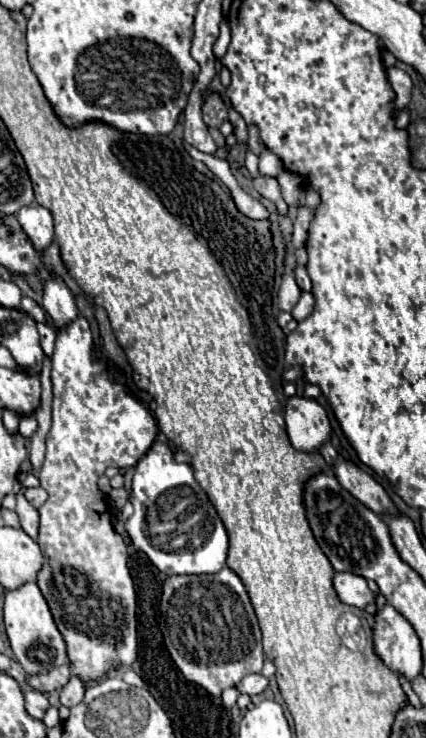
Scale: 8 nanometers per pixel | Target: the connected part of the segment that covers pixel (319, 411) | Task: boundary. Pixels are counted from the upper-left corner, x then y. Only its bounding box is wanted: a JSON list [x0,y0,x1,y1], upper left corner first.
[285,396,331,452]

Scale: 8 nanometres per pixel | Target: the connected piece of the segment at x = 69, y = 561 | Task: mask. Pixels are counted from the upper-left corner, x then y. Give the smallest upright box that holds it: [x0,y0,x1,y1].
[37,316,157,680]

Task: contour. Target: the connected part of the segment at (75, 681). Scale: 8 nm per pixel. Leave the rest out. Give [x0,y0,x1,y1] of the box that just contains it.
[61,678,85,708]

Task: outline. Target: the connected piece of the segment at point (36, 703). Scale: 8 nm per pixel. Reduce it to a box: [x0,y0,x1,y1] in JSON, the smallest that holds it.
[25,690,49,720]

